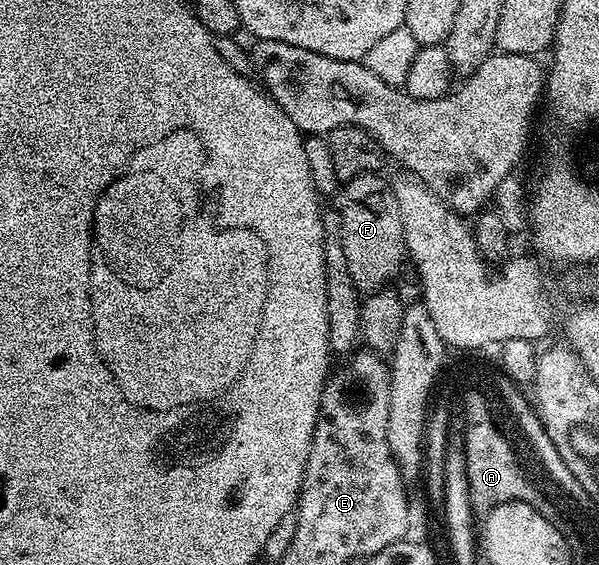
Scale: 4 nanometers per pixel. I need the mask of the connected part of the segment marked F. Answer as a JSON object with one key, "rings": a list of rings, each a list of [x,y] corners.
{"rings":[[[372,173],[370,175],[358,175],[352,179],[346,180],[341,187],[341,196],[343,195],[343,204],[337,207],[337,212],[340,217],[339,230],[341,232],[341,240],[344,245],[345,258],[349,263],[349,272],[350,276],[353,277],[353,283],[356,286],[356,289],[360,293],[370,293],[374,291],[379,291],[383,288],[386,288],[391,278],[398,273],[399,270],[403,267],[403,259],[405,263],[405,256],[407,255],[407,242],[403,239],[403,226],[401,225],[401,213],[399,212],[399,206],[397,205],[397,197],[393,193],[391,188],[391,183],[388,180],[383,180],[384,176],[379,173]]]}

